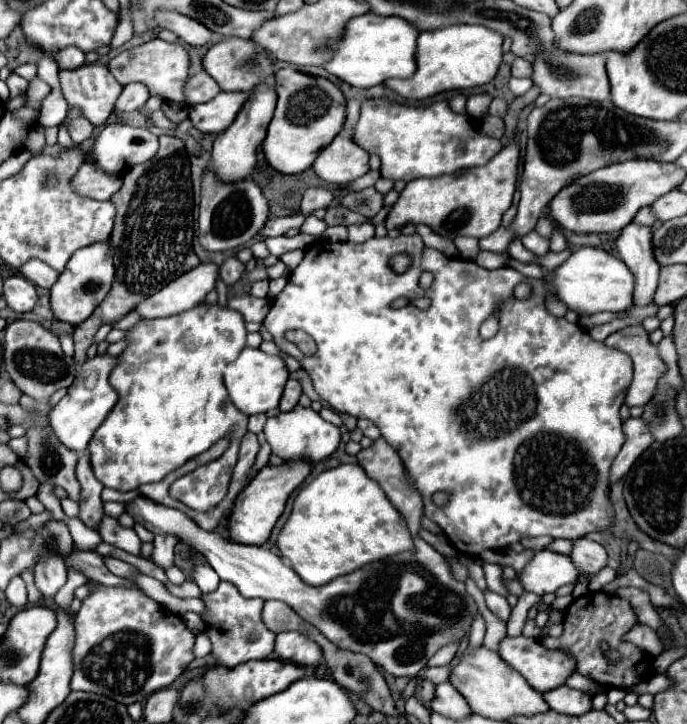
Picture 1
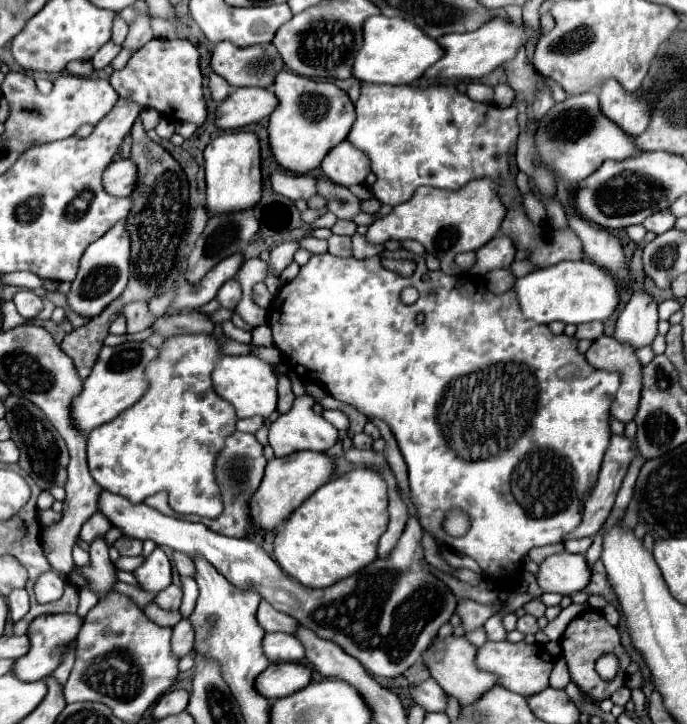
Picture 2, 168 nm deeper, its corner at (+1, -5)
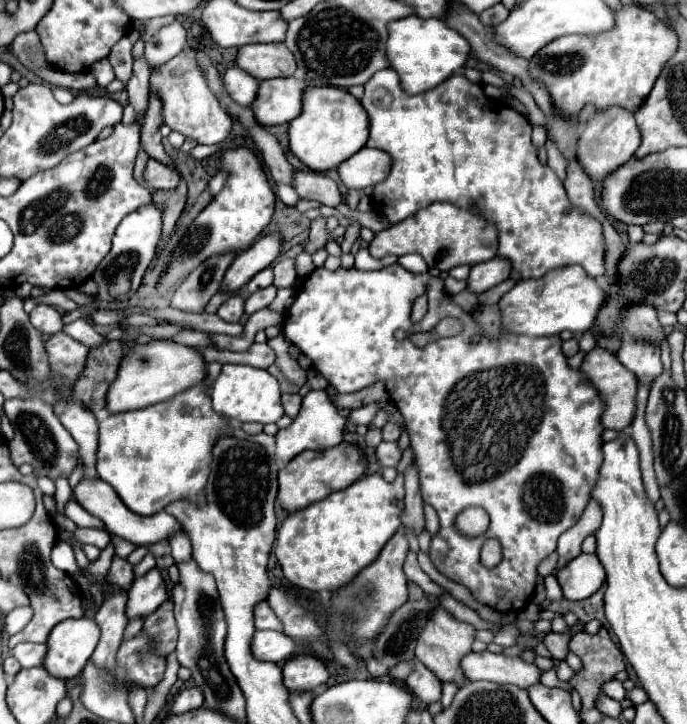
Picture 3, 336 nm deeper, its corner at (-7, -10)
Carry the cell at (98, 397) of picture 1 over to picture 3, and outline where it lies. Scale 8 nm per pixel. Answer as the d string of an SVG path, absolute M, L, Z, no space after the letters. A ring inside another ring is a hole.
M153 339L147 345L135 345L121 359L117 379L111 383L107 393L107 409L111 413L123 413L133 409L143 409L159 401L167 401L173 395L197 385L207 375L207 363L203 355L175 341Z

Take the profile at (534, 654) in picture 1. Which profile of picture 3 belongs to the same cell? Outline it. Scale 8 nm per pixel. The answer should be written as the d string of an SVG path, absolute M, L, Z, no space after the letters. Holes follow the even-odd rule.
M489 651L465 655L465 659L461 659L461 671L467 681L485 679L503 685L517 685L521 689L539 683L541 677L541 669L537 665L525 663L519 657L505 657Z

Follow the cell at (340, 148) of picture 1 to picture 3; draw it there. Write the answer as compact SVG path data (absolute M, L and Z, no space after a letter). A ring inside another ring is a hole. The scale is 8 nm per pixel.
M363 147L359 153L343 161L337 171L347 189L373 187L387 179L391 171L391 157L381 149Z

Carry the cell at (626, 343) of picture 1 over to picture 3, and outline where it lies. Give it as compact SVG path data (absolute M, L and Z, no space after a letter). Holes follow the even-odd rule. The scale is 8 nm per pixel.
M593 349L583 357L581 363L581 373L585 373L585 377L591 381L591 385L599 391L599 397L605 403L605 411L601 415L601 425L605 429L613 429L613 431L623 431L631 425L633 415L635 415L635 393L637 393L637 379L635 375L631 375L629 369L625 369L615 355L611 355L605 349Z

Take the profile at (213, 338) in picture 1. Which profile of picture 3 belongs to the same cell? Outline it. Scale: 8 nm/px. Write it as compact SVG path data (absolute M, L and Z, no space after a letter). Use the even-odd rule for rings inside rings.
M207 381L193 385L189 391L183 391L169 401L155 403L137 411L127 411L123 415L110 415L106 409L101 409L96 413L96 418L99 421L99 447L95 463L97 477L107 481L121 497L121 501L133 509L133 513L149 517L159 513L175 499L197 499L199 503L205 503L203 489L209 477L211 449L217 439L229 435L227 419L211 407Z

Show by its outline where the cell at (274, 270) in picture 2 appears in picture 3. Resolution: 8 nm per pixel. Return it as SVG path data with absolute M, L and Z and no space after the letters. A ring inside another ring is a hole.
M317 217L315 221L311 221L311 233L309 233L309 243L307 243L305 251L315 253L315 251L321 249L327 241L337 239L337 237L341 237L343 233L345 233L345 227L341 227L341 225L339 225L335 231L327 231L325 219L323 219L323 217ZM339 229L341 229L341 231L339 231Z

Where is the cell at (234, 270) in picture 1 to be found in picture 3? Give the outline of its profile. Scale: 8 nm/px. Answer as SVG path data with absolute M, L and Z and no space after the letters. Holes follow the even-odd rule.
M231 297L219 307L217 315L227 323L237 323L241 319L241 315L243 315L243 303L245 303L243 297Z

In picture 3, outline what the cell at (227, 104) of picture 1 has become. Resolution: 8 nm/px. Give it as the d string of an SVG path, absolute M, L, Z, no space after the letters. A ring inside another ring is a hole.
M277 77L261 81L257 97L251 105L255 119L267 127L291 123L297 115L301 115L305 89L307 81L297 77Z

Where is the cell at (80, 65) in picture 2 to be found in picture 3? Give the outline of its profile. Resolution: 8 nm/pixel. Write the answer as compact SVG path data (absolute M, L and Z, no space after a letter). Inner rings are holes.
M107 59L97 61L97 63L91 67L91 73L95 75L95 79L97 79L97 83L99 83L101 87L105 87L109 81L113 81L113 79L115 79L113 67L111 67L111 63L109 63Z

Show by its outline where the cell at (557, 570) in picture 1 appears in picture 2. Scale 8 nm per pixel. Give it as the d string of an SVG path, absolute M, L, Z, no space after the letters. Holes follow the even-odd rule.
M553 554L539 564L537 584L541 592L559 592L573 596L589 584L589 568L581 554Z

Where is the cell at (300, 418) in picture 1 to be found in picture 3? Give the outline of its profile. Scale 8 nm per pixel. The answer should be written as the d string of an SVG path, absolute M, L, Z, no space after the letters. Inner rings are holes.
M309 391L303 397L303 405L299 415L293 419L293 423L287 429L279 429L275 435L277 449L275 449L275 459L281 463L289 463L295 455L301 451L313 449L313 451L325 451L329 447L335 447L343 439L343 427L345 427L345 417L341 417L335 409L335 405L329 401L327 393L323 391Z

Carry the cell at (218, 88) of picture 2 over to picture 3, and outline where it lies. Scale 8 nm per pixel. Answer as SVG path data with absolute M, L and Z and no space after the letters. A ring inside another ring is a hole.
M233 65L225 71L225 87L227 87L227 93L239 105L249 107L255 101L255 95L259 89L259 79L253 79L253 75L249 75L247 71Z

